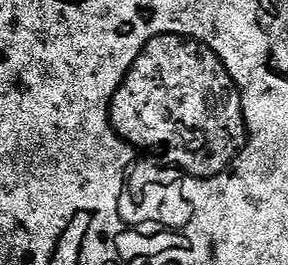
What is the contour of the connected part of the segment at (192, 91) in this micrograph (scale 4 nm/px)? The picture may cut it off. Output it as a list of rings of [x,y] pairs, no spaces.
[[[163,33],[161,36],[153,38],[153,40],[143,48],[138,59],[131,64],[131,69],[125,75],[121,87],[113,95],[113,99],[111,100],[111,126],[132,149],[136,151],[148,149],[149,152],[156,153],[159,157],[164,157],[169,164],[176,165],[176,167],[171,167],[182,171],[186,176],[215,177],[219,173],[228,172],[231,166],[235,164],[237,144],[235,145],[234,133],[243,135],[246,134],[247,131],[247,120],[243,118],[243,104],[241,103],[238,92],[232,91],[232,89],[233,82],[229,71],[224,67],[223,60],[221,60],[208,45],[203,45],[200,41],[195,41],[192,37],[178,37],[172,33]]]

